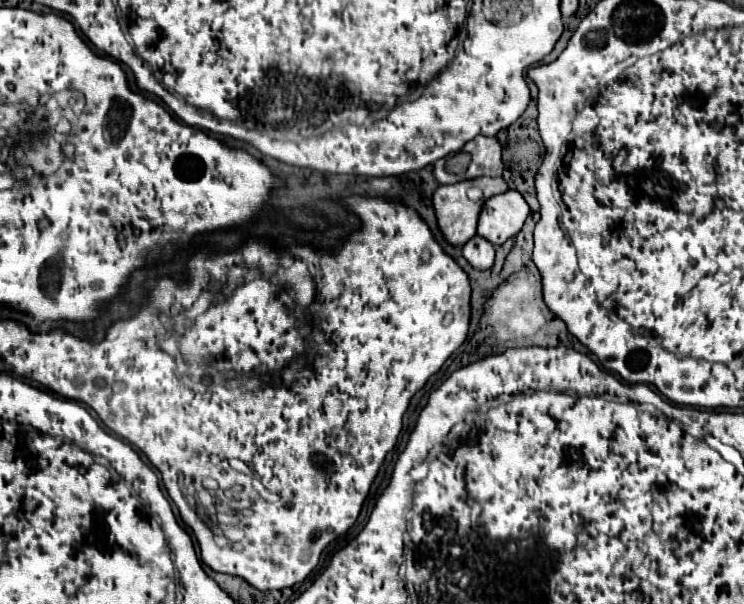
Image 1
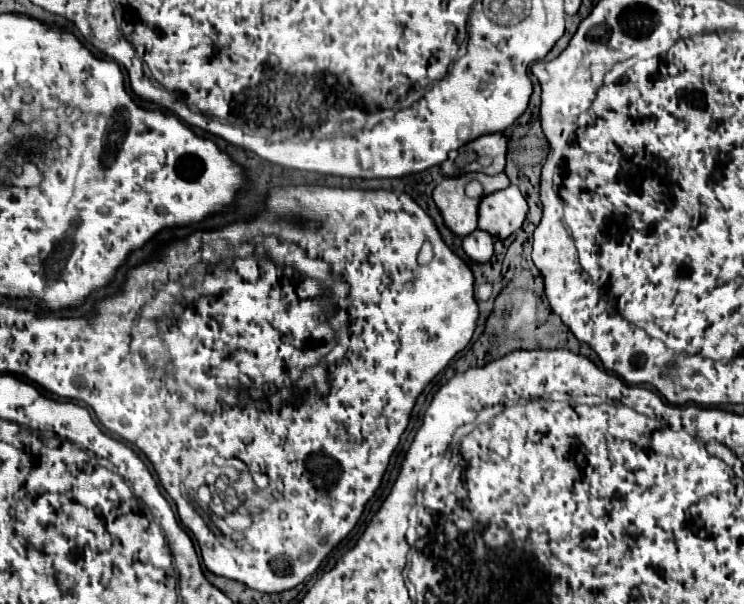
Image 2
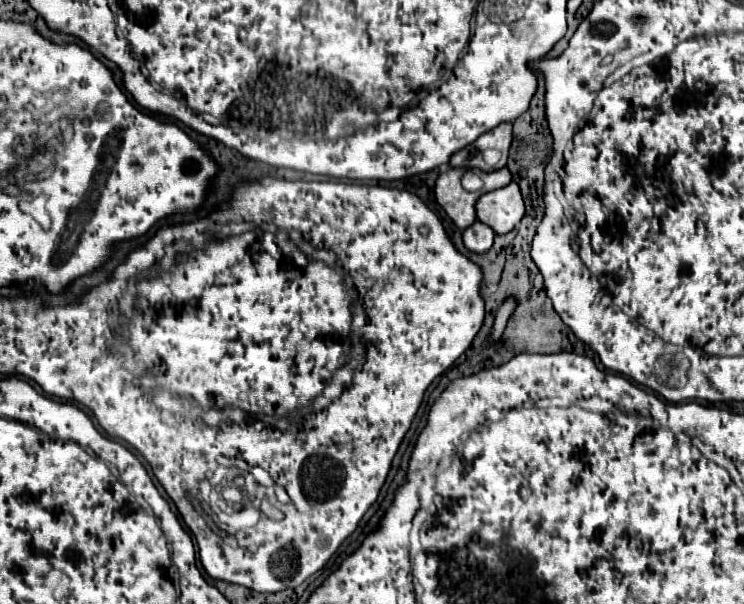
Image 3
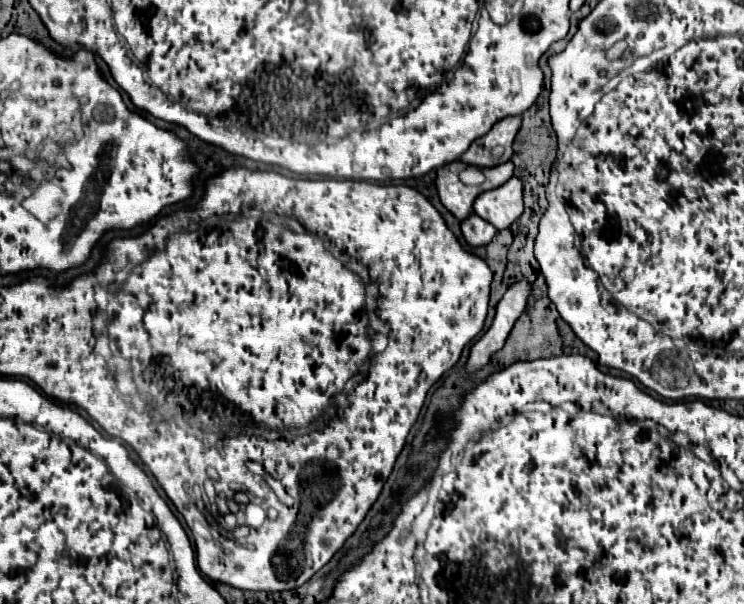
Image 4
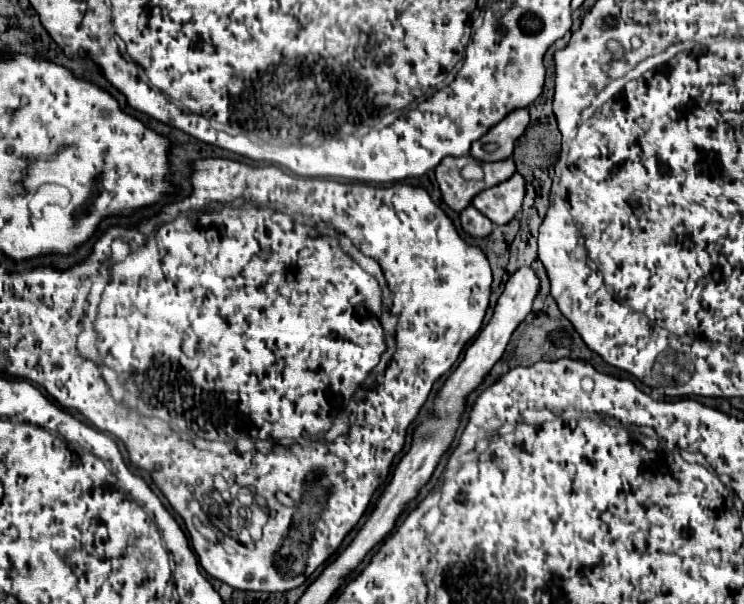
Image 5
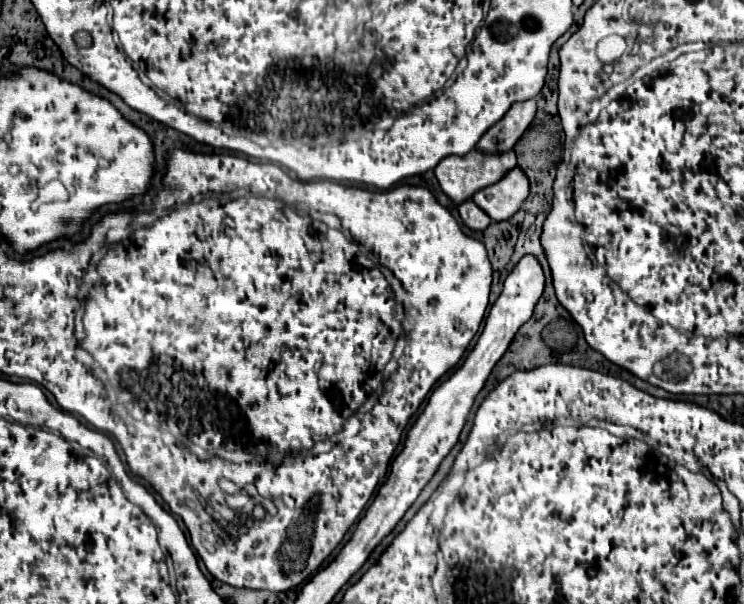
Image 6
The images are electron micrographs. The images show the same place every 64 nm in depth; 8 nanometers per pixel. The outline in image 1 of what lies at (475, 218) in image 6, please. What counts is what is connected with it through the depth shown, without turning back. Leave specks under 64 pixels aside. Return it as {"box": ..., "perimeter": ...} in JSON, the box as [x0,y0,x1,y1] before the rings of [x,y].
{"box":[462,234,494,270],"perimeter":[[[478,234],[464,244],[462,254],[478,270],[488,270],[492,266],[492,262],[494,262],[494,246],[486,238],[482,238]]]}

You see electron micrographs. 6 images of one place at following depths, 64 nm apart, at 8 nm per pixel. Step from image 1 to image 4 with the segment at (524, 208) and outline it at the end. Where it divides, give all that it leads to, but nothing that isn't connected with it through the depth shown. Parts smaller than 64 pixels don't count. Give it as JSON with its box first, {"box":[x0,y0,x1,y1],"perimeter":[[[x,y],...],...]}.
{"box":[474,176,524,230],"perimeter":[[[512,176],[506,184],[482,192],[476,200],[474,200],[474,212],[488,220],[494,228],[504,230],[508,228],[512,222],[516,222],[520,218],[524,210],[524,202],[522,202],[522,180],[518,176]]]}

